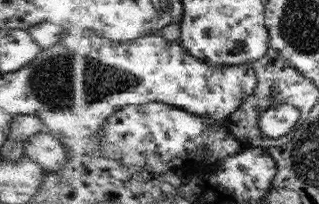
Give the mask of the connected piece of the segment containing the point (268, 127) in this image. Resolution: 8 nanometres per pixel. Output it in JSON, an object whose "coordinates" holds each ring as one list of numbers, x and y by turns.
{"coordinates":[[290,104,274,106,261,114,263,131,274,138,290,134,300,120,302,120,302,111]]}

